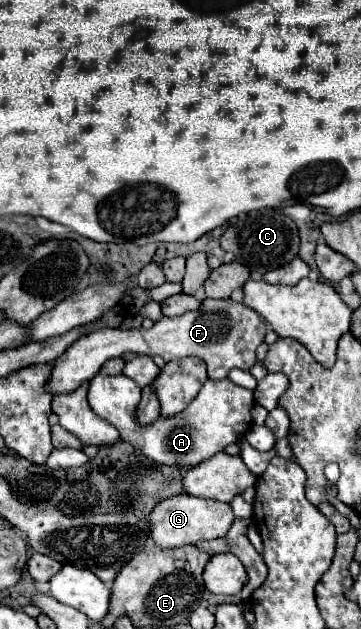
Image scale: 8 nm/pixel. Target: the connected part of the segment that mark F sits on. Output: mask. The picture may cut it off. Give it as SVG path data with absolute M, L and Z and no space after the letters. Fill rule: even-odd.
M204 299L196 311L188 311L182 317L162 317L150 329L98 329L82 335L68 347L68 351L56 357L48 379L48 393L52 397L58 397L74 391L84 381L90 381L92 375L100 371L102 363L112 357L120 357L126 351L134 351L138 355L160 355L164 361L192 355L206 363L210 379L224 379L234 367L250 371L250 367L256 363L256 347L264 341L264 335L264 319L250 307L244 307L244 303ZM224 309L228 331L224 331Z

